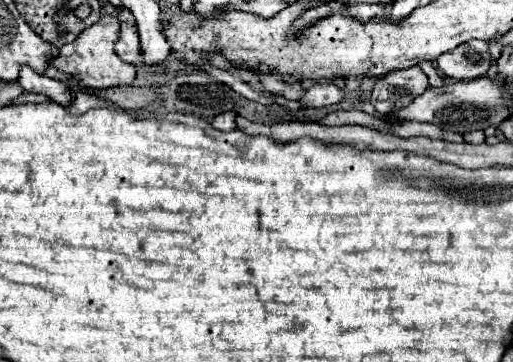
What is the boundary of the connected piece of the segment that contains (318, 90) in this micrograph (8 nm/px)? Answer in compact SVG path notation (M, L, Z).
M325 82L325 84L311 84L297 102L303 108L323 108L323 106L341 102L343 96L345 96L345 92L341 88L337 88L331 82Z

